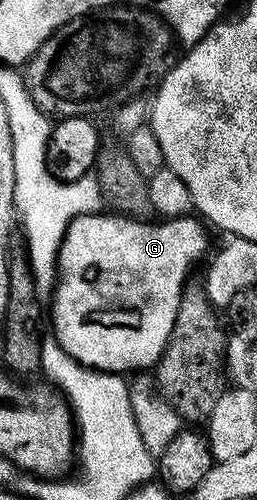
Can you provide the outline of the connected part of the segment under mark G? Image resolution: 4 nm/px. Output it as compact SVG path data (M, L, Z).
M124 213L104 214L78 215L66 229L60 246L58 278L51 296L54 338L84 367L109 373L135 373L151 368L164 352L174 329L180 298L189 282L188 274L203 257L208 247L208 235L199 218L139 223L136 220L139 218Z

